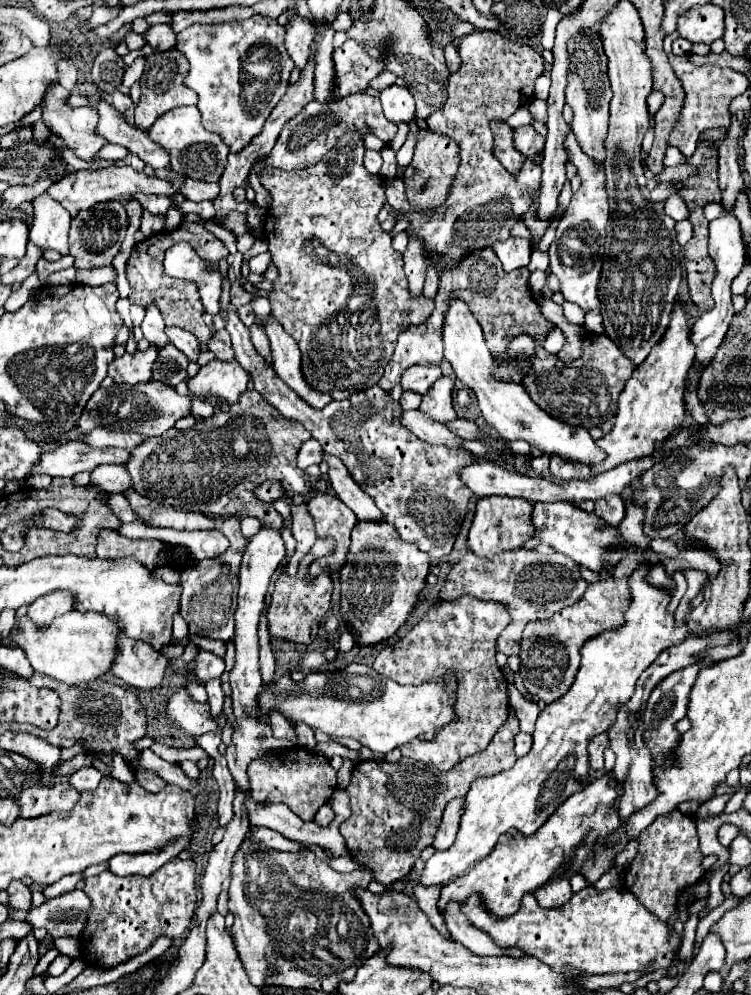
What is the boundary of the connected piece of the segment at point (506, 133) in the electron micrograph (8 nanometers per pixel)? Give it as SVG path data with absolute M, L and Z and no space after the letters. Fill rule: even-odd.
M493 122L493 132L495 132L495 154L499 162L509 168L509 172L517 172L523 156L513 148L513 138L511 138L511 126L507 122Z

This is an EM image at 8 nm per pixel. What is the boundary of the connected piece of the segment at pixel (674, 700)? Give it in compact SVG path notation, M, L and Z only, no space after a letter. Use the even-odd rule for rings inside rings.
M699 664L685 666L685 668L669 674L665 680L661 680L657 684L657 690L651 692L643 722L645 722L645 740L647 740L647 746L649 746L651 754L653 754L653 762L657 762L657 764L665 762L673 752L671 748L677 746L677 742L679 742L679 732L675 732L675 722L685 716L687 702L689 702L689 690L691 690L699 670L701 670Z

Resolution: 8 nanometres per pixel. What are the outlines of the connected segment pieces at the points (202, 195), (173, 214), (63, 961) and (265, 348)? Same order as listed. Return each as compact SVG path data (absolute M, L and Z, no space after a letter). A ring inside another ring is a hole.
M185 180L181 192L183 192L185 198L189 198L193 202L215 200L217 194L219 194L219 186L217 184L209 184L209 182L199 182L199 180Z
M169 208L167 214L165 214L165 230L173 230L173 228L177 228L183 220L185 220L185 216L181 214L179 208Z
M59 954L47 969L49 976L57 977L61 975L70 966L71 962L70 957Z
M255 324L251 326L251 342L253 342L255 350L257 350L257 352L271 364L271 360L269 360L269 340L267 340L265 332L261 332Z

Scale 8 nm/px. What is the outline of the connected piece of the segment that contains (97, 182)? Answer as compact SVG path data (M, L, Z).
M123 166L123 168L101 168L101 170L79 170L79 172L71 172L69 176L57 180L57 184L51 184L47 194L53 196L53 200L57 200L65 210L69 210L71 216L75 216L79 210L91 208L99 202L107 202L107 200L117 200L119 196L129 196L133 192L143 192L143 194L175 194L175 190L171 188L169 182L155 178L155 176L147 176L145 172L135 172L131 166Z

